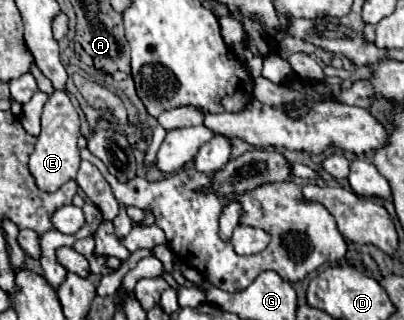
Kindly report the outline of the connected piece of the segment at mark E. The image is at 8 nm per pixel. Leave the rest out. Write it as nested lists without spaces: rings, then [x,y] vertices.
[[[56,90],[42,112],[42,132],[38,136],[36,148],[30,156],[30,174],[36,186],[44,192],[56,192],[64,182],[72,180],[80,166],[80,150],[78,150],[78,136],[80,136],[80,116],[70,102],[66,90]]]

